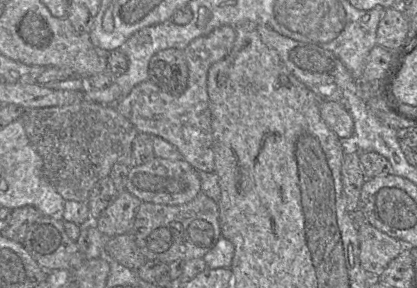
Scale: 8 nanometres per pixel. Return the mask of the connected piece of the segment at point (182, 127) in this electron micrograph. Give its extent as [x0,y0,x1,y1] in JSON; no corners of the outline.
[112,25,235,172]

